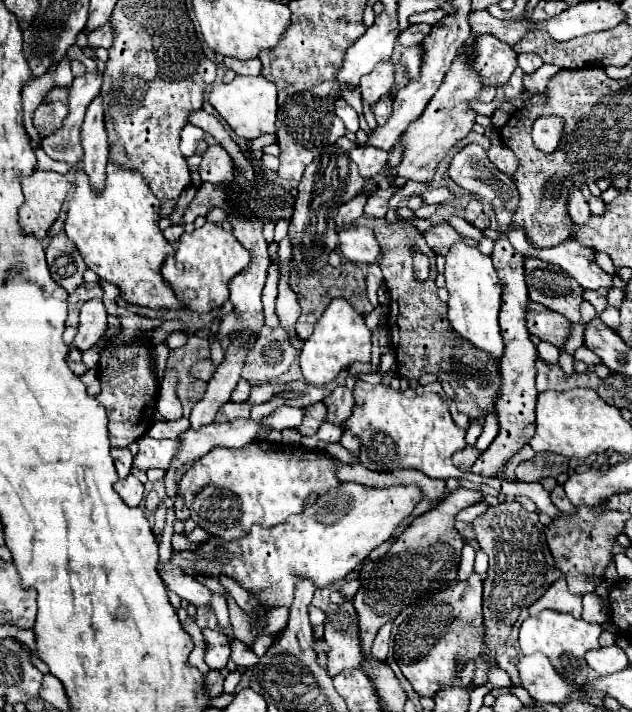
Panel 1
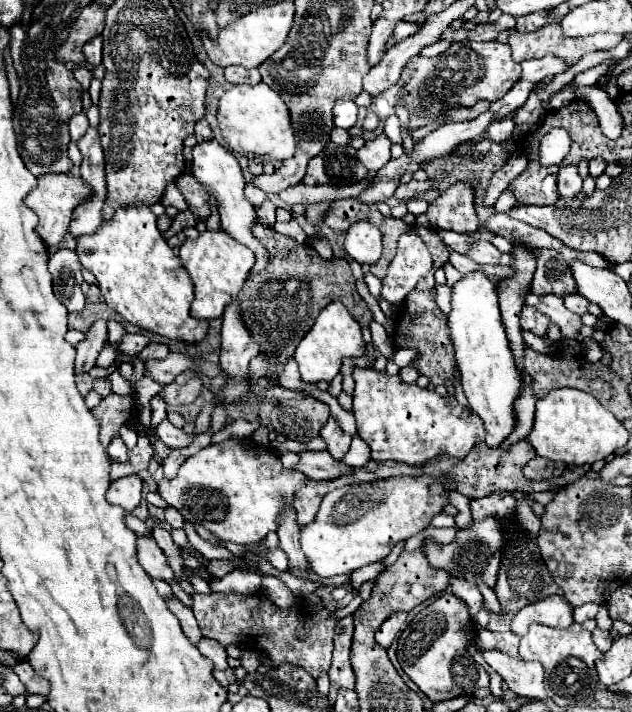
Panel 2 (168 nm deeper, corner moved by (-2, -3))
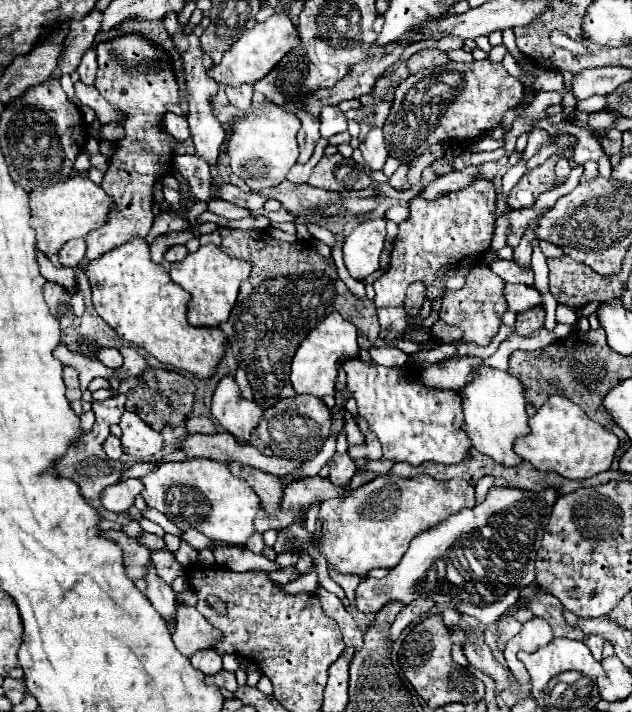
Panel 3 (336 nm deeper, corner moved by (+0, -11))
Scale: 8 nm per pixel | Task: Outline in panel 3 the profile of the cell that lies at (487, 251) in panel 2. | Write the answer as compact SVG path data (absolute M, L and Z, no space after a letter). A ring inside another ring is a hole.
M496 259L488 265L496 275L500 275L506 283L524 283L524 285L532 285L534 283L534 273L532 271L524 271L522 267L518 267L514 261L502 261Z

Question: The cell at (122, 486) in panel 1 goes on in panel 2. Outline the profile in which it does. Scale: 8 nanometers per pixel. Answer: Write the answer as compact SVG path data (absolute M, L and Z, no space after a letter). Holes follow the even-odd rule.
M128 475L112 481L106 499L112 505L120 505L124 511L132 511L138 507L142 497L142 479L138 475Z

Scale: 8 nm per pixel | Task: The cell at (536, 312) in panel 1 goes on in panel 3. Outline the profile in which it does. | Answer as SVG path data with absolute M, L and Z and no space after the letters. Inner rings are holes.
M543 306L524 311L524 313L518 313L516 331L520 335L532 335L532 333L536 333L536 331L540 331L544 327L544 319L545 309Z

